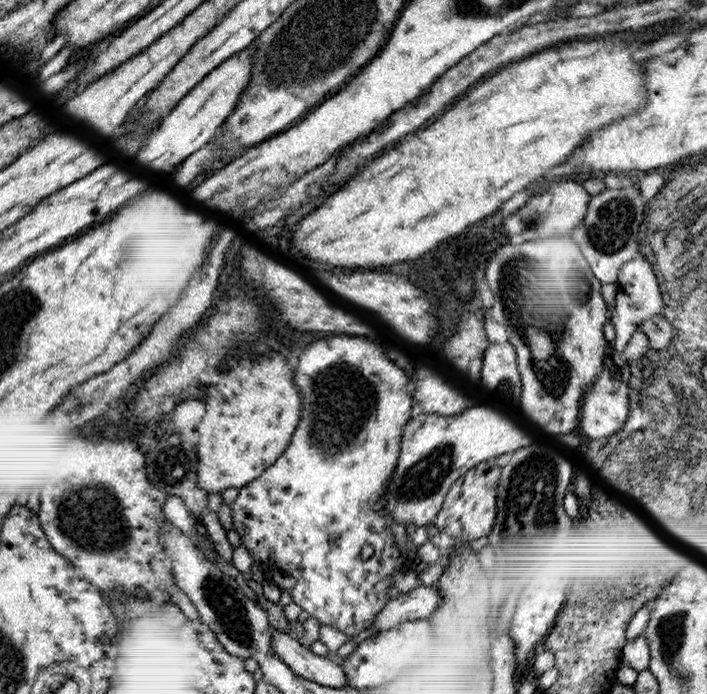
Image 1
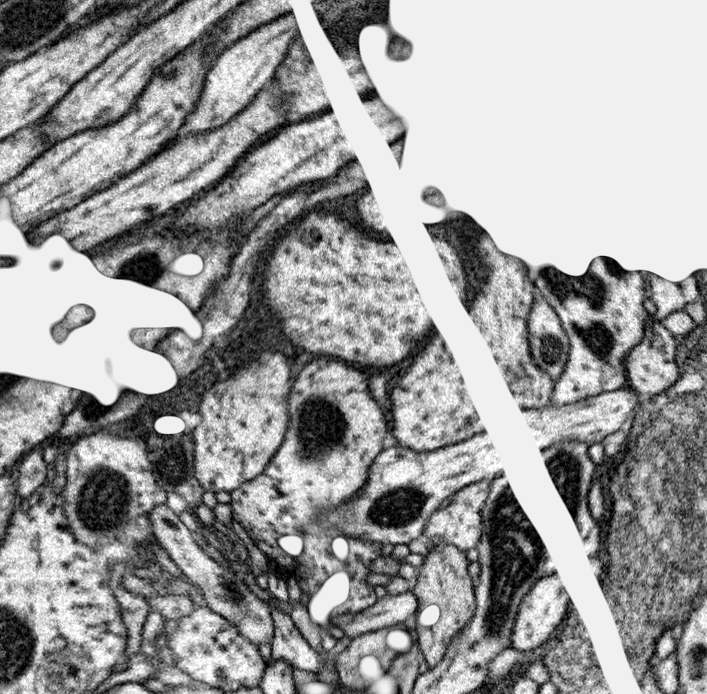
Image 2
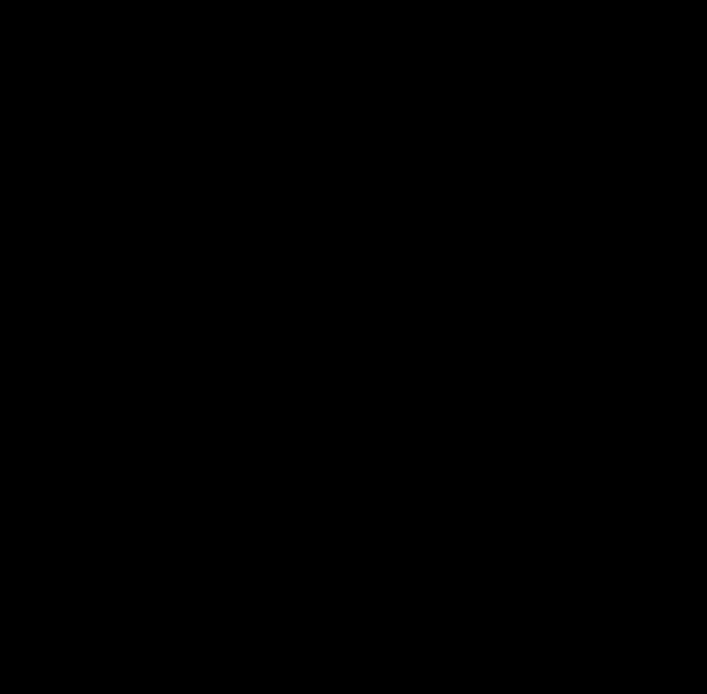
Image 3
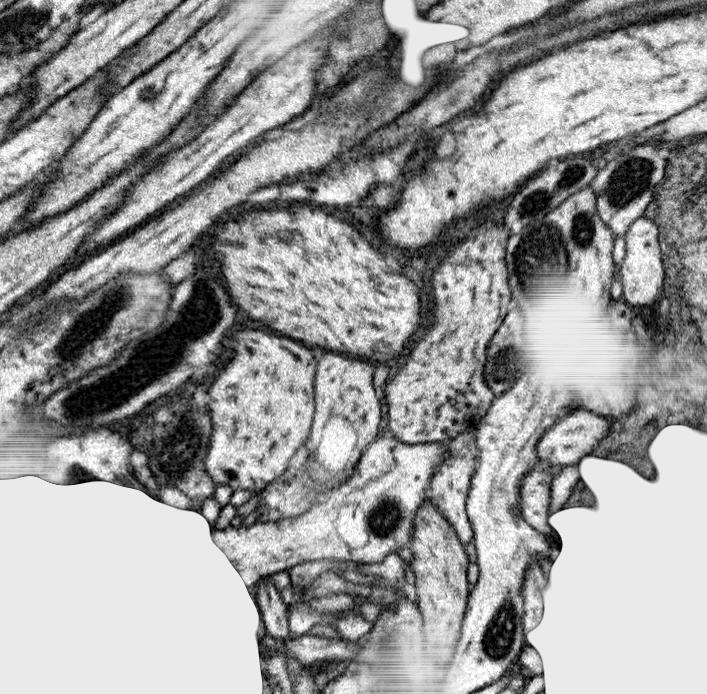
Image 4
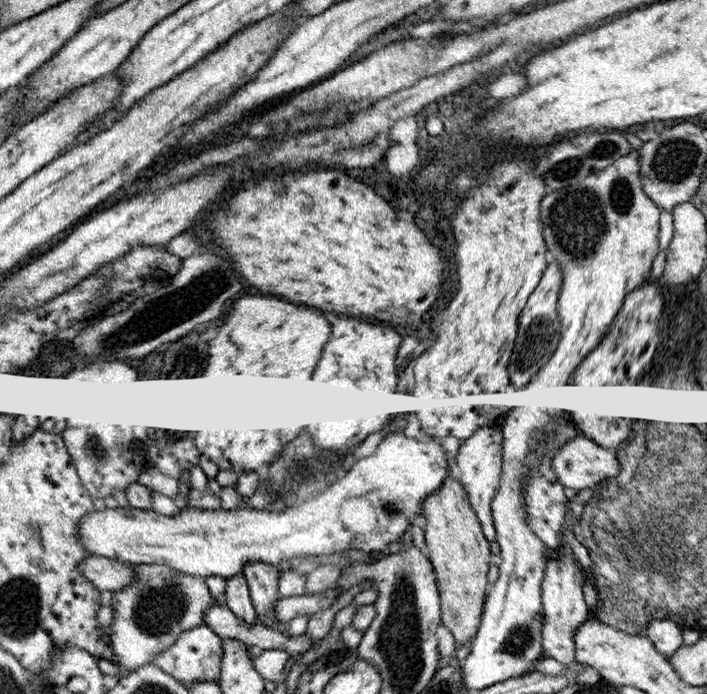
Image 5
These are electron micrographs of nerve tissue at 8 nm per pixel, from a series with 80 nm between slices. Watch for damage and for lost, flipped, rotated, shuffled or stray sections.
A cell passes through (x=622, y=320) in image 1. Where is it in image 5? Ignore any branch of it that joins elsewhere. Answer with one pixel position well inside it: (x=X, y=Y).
(x=686, y=253)

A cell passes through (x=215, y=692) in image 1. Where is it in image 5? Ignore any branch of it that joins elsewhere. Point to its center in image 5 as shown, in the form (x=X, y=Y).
(x=197, y=656)

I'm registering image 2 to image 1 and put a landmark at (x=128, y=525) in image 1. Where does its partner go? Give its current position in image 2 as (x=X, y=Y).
(x=138, y=522)

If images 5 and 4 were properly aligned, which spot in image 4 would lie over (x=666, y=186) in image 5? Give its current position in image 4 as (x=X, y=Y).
(x=624, y=203)

